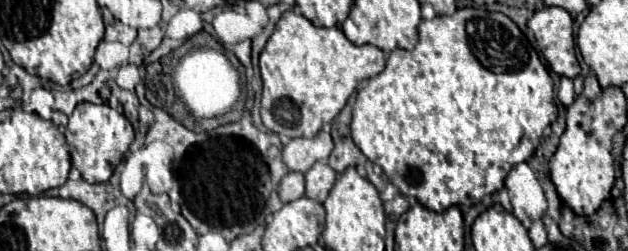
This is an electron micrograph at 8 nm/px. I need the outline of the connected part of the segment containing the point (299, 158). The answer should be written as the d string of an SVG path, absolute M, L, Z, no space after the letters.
M321 130L315 138L293 138L283 146L283 162L289 170L307 172L315 162L327 160L333 150L333 140L327 130Z

